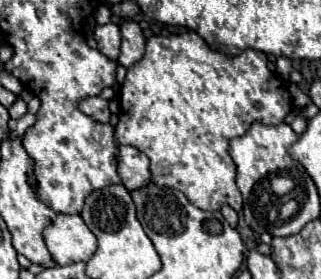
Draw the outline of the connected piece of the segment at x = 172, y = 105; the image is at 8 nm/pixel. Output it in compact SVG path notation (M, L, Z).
M194 31L168 37L158 35L146 43L144 57L128 69L122 83L116 141L148 155L152 181L156 185L182 191L196 207L206 211L218 211L224 203L240 211L242 195L236 187L236 167L228 155L230 139L244 135L254 121L264 125L282 123L292 109L294 103L288 87L268 69L266 53L246 49L238 57L226 57L212 51Z

